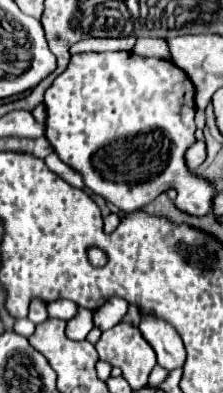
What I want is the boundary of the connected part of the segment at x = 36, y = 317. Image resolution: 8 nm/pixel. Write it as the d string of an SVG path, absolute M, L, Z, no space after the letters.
M39 299L31 301L31 305L29 305L29 319L33 323L41 323L43 319L47 319L47 305L45 305L45 301L39 301Z

